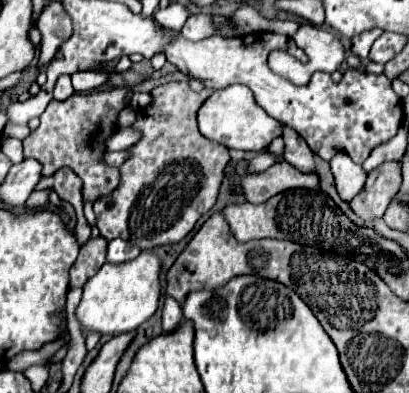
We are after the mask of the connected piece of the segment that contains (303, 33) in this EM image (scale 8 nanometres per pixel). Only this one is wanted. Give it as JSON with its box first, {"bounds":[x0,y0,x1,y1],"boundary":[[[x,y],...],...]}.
{"bounds":[293,24,343,72],"boundary":[[[303,24],[299,32],[293,36],[295,44],[309,56],[311,70],[335,72],[343,62],[343,46],[335,34],[325,28]]]}

